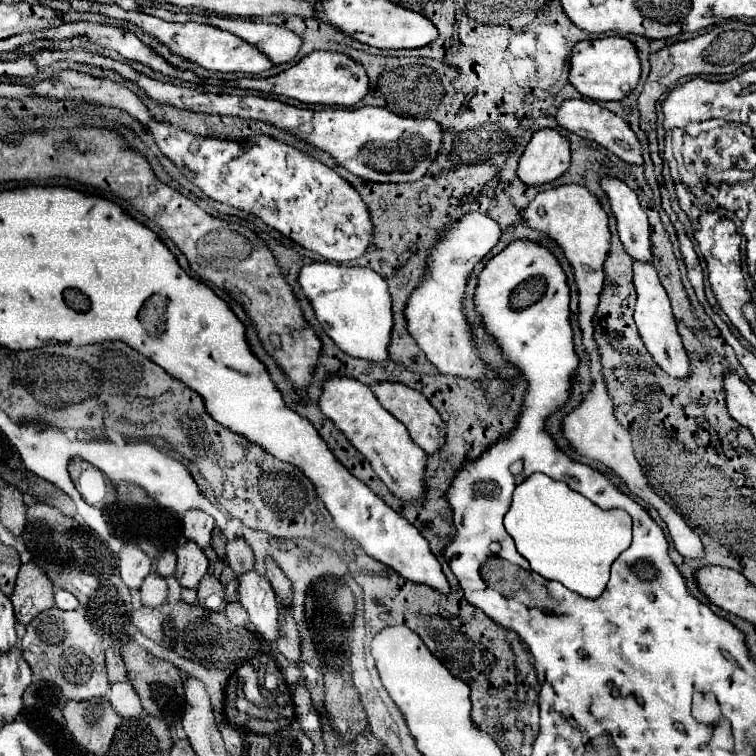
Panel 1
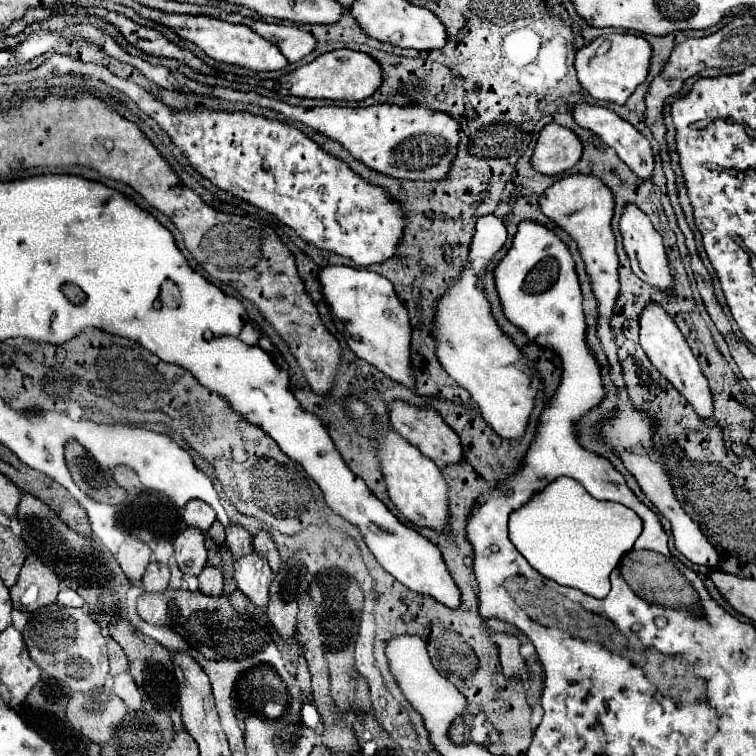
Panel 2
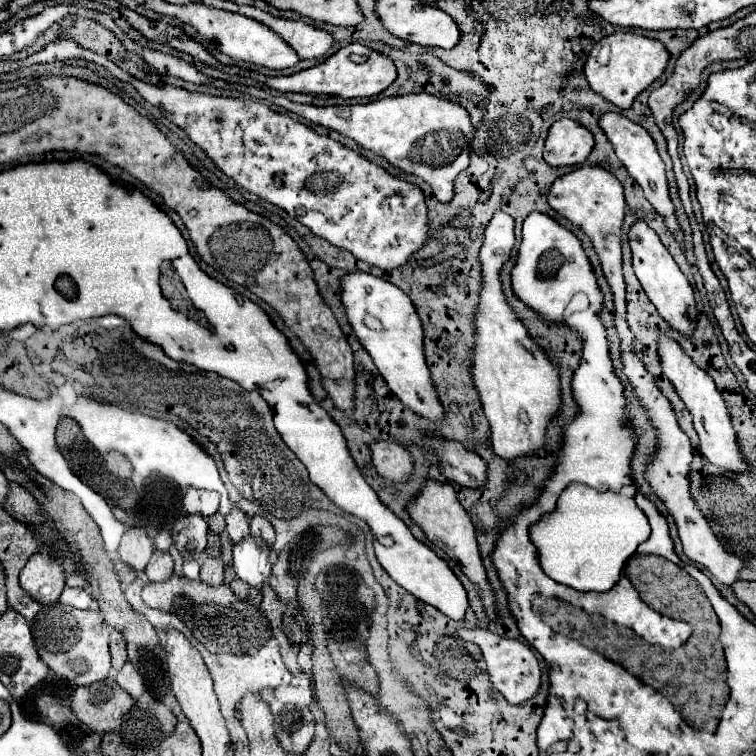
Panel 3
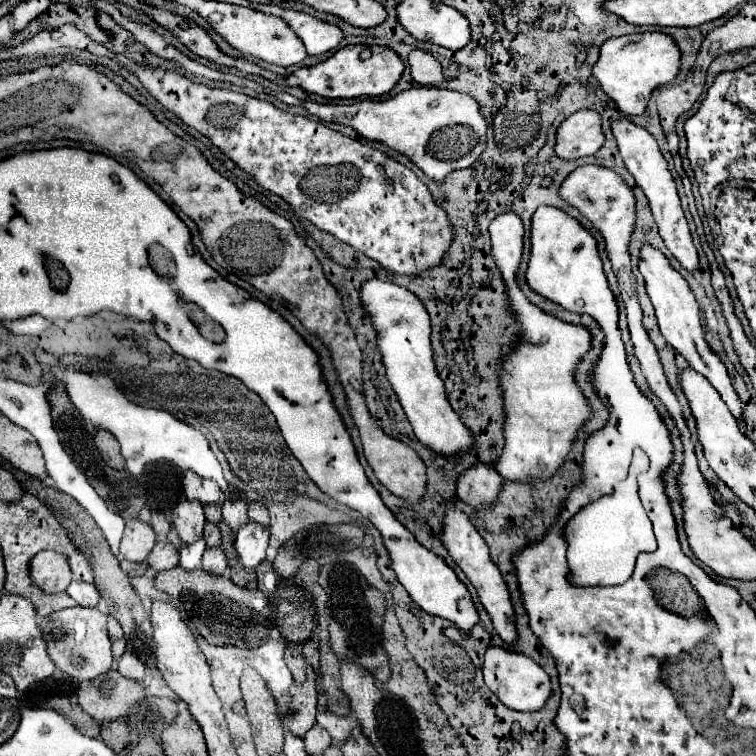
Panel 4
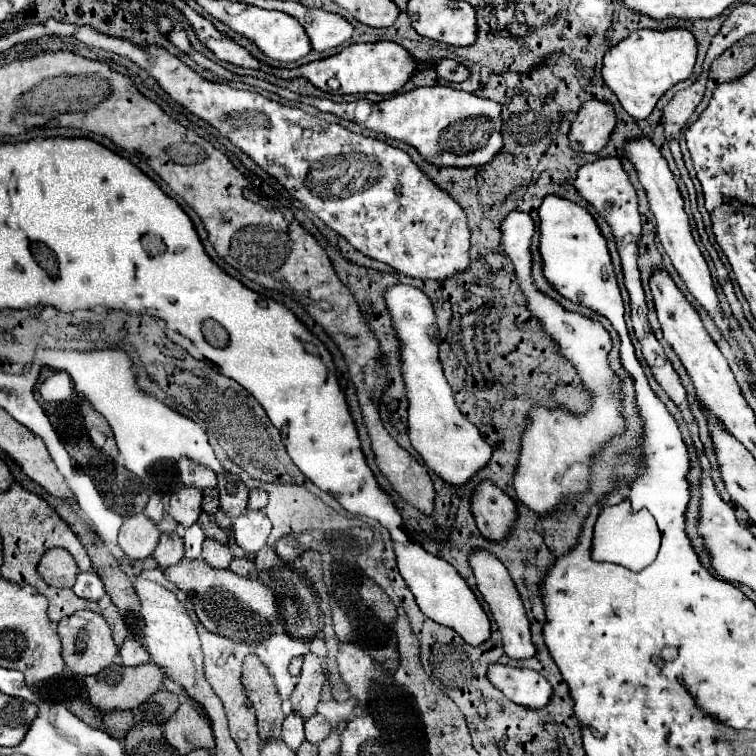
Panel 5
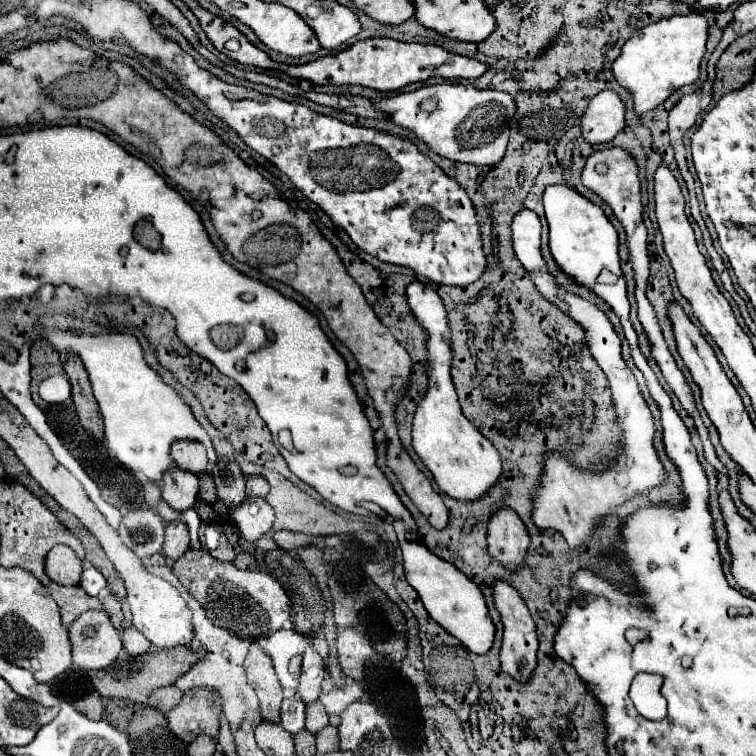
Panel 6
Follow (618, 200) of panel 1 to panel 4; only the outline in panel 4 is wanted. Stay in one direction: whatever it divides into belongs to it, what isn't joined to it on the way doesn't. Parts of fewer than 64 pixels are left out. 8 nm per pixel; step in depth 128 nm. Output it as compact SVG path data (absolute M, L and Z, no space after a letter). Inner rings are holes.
M644 246L642 252L640 252L640 272L646 280L646 290L648 290L648 296L652 300L652 306L656 310L656 320L658 320L658 326L660 326L660 332L664 336L664 340L678 352L682 354L686 360L688 360L688 366L692 370L696 370L698 374L702 374L714 388L716 392L720 394L720 398L728 404L732 416L736 418L740 430L744 432L744 414L742 414L742 402L732 386L732 380L728 376L728 370L722 362L722 358L712 352L712 348L708 346L708 342L704 340L704 326L700 322L700 306L692 294L692 290L688 288L686 280L670 266L668 258L652 248L652 246Z

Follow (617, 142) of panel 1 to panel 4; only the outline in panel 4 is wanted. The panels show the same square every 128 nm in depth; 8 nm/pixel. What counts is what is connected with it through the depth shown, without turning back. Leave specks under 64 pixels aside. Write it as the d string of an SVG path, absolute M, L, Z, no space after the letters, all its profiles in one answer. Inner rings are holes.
M628 118L616 120L612 124L612 132L614 132L614 138L618 142L618 150L620 150L620 156L622 156L624 164L626 164L628 172L634 176L636 184L644 190L644 194L646 194L646 198L650 202L654 220L658 222L658 232L660 232L664 244L666 244L666 248L672 252L672 256L680 262L682 268L686 268L688 272L696 272L700 268L698 250L692 244L690 228L688 228L686 216L682 212L678 190L676 190L672 174L668 170L668 162L664 160L662 152L658 150L658 144L656 144L654 136L648 130L644 130L642 126L632 124Z

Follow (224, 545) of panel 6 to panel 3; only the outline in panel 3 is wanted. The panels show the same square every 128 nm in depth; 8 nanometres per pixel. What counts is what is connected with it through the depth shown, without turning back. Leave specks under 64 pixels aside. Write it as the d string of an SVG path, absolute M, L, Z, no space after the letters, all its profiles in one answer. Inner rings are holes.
M206 556L202 562L202 570L200 570L200 580L204 580L206 584L218 586L224 580L224 562L222 558L210 558Z

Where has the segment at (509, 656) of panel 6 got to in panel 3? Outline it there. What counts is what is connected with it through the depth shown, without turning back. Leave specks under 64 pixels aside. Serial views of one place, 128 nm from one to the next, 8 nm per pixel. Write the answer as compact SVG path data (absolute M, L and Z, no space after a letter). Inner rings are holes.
M428 480L426 486L422 488L420 496L416 496L416 500L412 504L408 504L408 510L410 510L410 516L424 530L426 538L434 546L444 550L460 566L460 570L470 578L470 582L474 582L480 588L482 604L484 604L484 610L486 610L488 618L498 620L496 598L492 594L492 588L490 588L490 582L488 582L488 576L486 576L486 570L484 570L484 564L482 564L482 556L480 556L480 548L478 548L478 542L476 542L476 532L474 532L472 520L470 520L468 512L460 506L454 488L450 484Z

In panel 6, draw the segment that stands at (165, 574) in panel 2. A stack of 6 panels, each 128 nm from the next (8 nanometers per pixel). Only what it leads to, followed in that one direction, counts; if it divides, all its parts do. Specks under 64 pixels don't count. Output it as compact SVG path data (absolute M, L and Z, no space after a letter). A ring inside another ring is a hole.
M174 520L166 526L166 540L162 554L168 558L168 562L178 560L182 554L186 554L190 548L190 534L188 526L182 520Z

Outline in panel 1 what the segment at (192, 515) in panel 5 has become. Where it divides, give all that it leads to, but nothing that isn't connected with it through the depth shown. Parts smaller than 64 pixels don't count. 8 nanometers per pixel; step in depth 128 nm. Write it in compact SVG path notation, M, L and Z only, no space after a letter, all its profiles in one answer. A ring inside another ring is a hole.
M188 540L186 544L182 544L176 550L176 554L178 554L176 578L178 578L180 586L196 588L208 570L208 558L204 556L204 550L196 542Z

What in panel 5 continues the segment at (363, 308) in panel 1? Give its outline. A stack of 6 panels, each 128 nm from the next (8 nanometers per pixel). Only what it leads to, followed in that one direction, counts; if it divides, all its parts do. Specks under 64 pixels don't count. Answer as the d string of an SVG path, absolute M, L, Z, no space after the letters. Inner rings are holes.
M398 284L388 288L388 310L394 318L394 328L400 336L402 374L408 392L408 430L414 450L422 456L424 464L450 486L464 486L474 478L478 470L488 466L492 448L482 438L480 430L464 418L452 396L452 388L446 382L438 360L438 326L432 300L414 286Z

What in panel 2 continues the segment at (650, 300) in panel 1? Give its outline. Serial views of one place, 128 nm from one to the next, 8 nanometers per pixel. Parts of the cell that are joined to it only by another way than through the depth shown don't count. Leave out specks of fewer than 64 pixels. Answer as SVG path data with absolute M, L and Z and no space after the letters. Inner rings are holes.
M650 304L646 306L646 310L642 312L640 318L640 344L644 348L644 352L648 354L650 362L654 364L654 368L686 398L686 402L694 408L694 412L702 418L702 420L710 420L714 418L714 406L712 406L712 392L708 386L706 376L702 374L698 360L694 358L694 354L690 352L690 346L686 344L682 332L676 328L674 320L670 320L670 316L666 314L666 310L658 304Z

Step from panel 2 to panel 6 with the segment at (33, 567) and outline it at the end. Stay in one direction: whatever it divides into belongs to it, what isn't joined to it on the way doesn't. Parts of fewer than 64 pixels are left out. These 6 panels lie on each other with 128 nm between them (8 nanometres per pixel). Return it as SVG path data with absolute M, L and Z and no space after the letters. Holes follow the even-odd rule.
M64 544L54 546L46 556L46 574L62 586L76 586L80 582L84 562L76 552Z

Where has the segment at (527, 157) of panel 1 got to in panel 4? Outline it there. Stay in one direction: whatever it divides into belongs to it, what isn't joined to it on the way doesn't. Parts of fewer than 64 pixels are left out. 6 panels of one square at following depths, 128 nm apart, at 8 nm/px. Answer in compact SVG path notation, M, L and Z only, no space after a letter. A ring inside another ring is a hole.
M578 110L566 118L556 136L556 154L560 158L582 158L596 154L604 144L602 120L594 110Z

